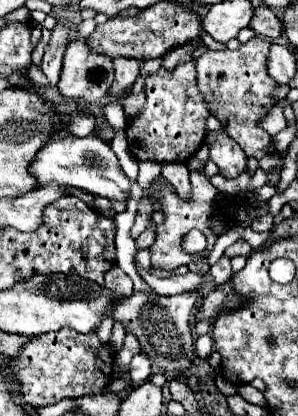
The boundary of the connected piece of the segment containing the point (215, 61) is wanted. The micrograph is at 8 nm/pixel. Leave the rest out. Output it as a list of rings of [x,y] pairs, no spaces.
[[[254,37],[236,51],[206,51],[196,59],[198,91],[202,93],[208,111],[224,125],[226,133],[242,147],[248,159],[262,159],[272,143],[272,135],[260,127],[260,121],[274,105],[272,95],[278,87],[278,83],[268,75],[268,51],[270,41]]]

